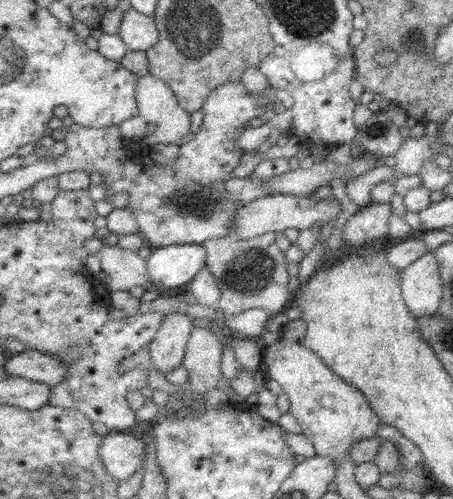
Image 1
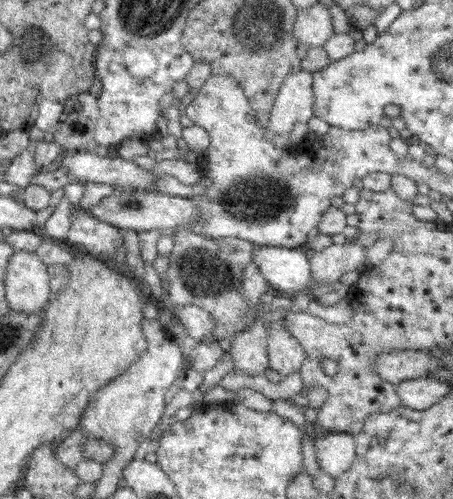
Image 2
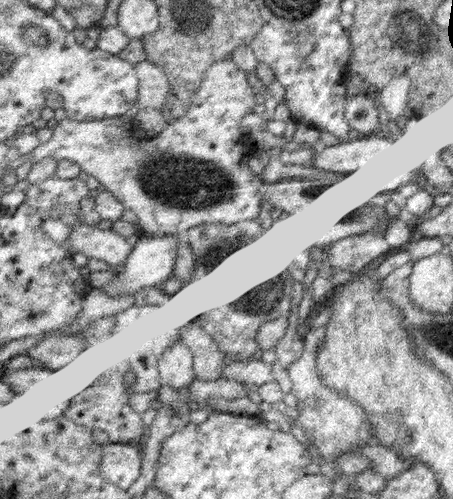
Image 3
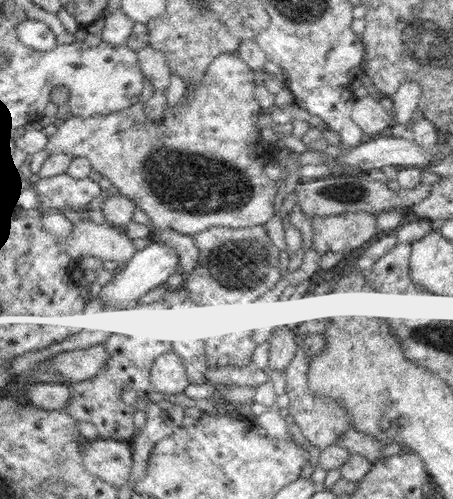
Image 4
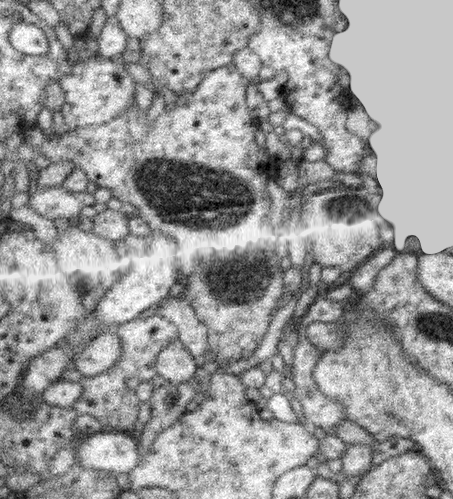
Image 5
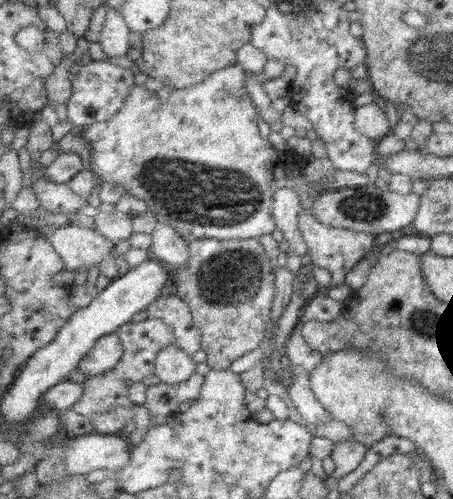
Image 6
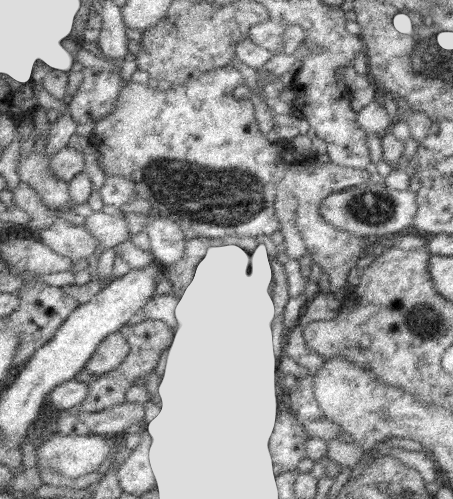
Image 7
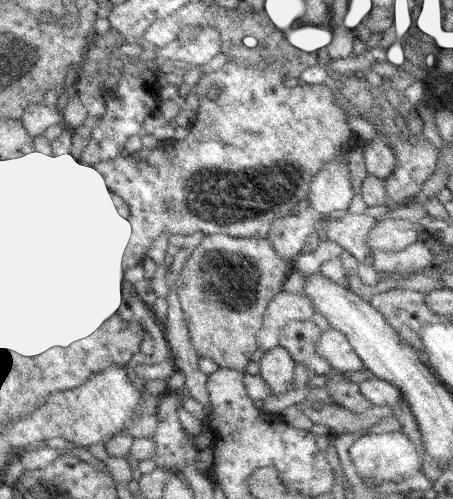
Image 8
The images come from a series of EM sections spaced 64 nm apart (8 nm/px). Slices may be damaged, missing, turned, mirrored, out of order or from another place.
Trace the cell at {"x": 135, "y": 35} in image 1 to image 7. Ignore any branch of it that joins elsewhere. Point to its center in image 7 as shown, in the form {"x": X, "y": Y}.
{"x": 151, "y": 4}

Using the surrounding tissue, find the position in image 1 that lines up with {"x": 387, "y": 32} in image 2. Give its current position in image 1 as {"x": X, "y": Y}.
{"x": 65, "y": 32}

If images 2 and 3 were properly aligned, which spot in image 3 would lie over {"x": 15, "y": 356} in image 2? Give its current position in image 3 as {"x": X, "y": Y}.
{"x": 443, "y": 364}

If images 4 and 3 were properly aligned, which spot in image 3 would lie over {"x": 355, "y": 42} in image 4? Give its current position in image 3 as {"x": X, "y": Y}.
{"x": 344, "y": 35}

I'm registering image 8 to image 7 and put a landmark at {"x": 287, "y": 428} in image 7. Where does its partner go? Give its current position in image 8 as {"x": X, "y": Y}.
{"x": 165, "y": 428}

